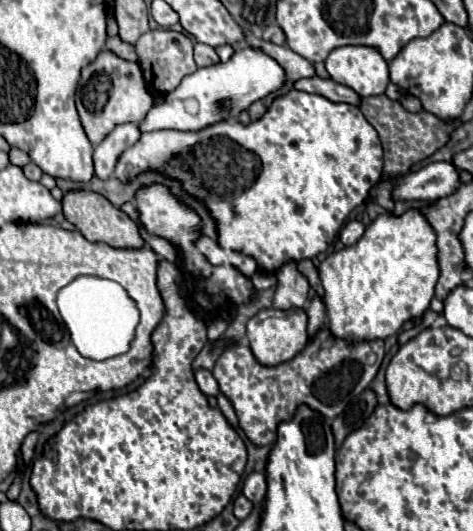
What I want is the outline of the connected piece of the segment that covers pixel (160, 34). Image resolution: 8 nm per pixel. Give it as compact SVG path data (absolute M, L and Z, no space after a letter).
M163 28L147 30L135 42L135 52L139 58L139 68L141 68L143 80L145 80L147 88L151 90L151 94L155 94L155 96L167 96L171 90L175 90L175 86L179 86L179 82L187 74L193 74L197 70L197 64L193 60L193 40L183 32L163 30Z

